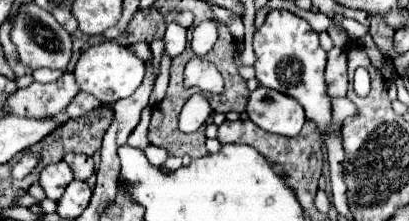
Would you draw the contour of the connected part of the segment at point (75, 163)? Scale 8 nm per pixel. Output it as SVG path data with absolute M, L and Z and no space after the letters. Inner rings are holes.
M69 153L69 155L63 157L63 161L71 167L75 179L79 179L79 181L87 181L87 179L93 175L93 171L95 171L93 159L87 157L87 155L75 155L75 153Z

